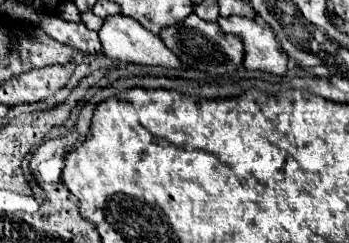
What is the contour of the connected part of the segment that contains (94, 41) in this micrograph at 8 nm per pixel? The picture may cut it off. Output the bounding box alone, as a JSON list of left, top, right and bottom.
[42,16,102,54]

